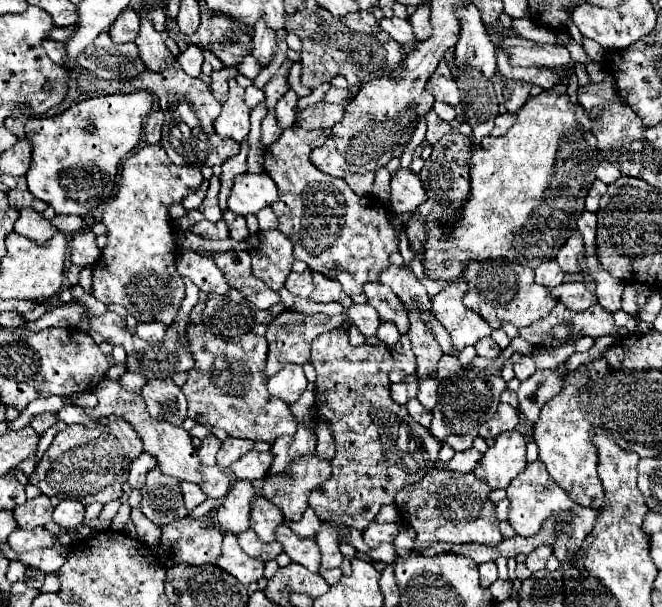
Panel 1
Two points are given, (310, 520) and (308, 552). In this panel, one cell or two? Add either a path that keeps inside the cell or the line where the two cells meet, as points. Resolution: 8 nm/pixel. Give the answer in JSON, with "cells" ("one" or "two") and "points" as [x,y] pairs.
{"cells":"two","points":[[288,524],[288,526],[300,538],[312,538],[312,536],[315,536]]}

